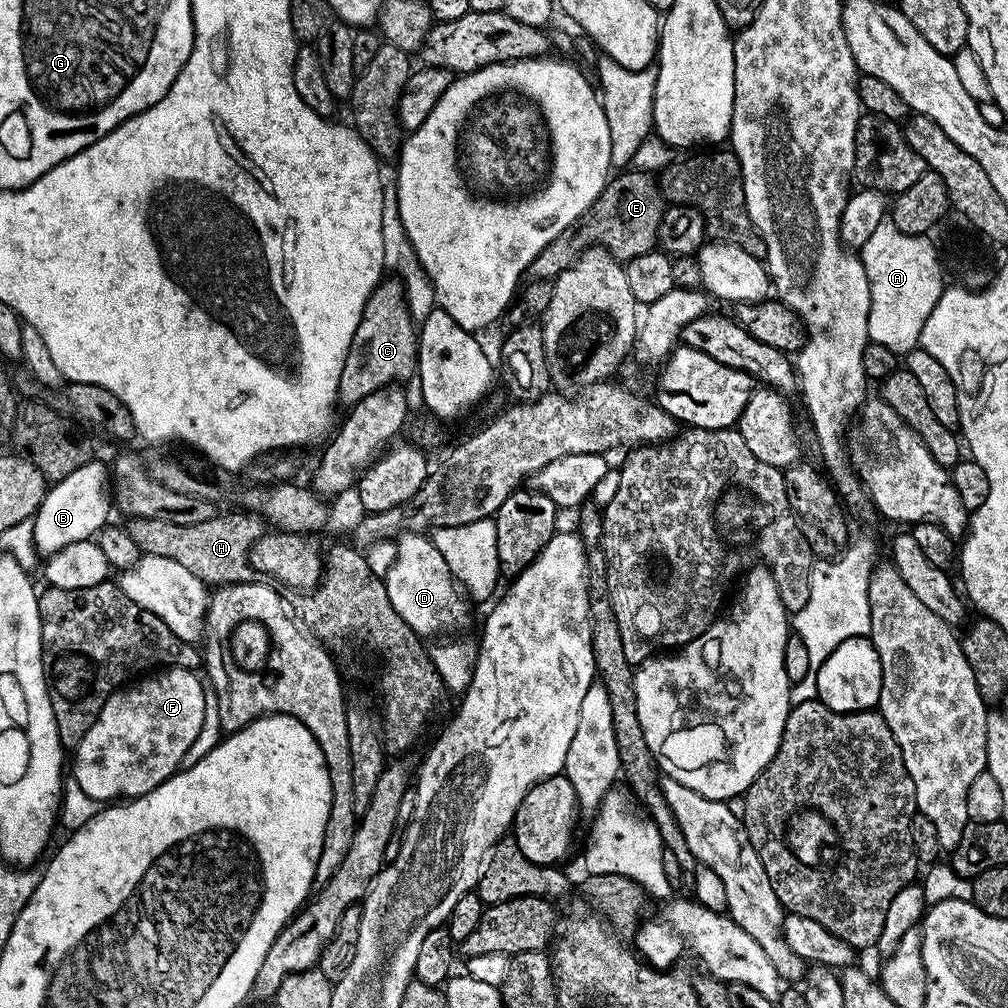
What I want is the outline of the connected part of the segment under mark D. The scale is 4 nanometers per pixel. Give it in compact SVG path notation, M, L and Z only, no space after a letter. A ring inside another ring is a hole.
M405 531L395 543L396 561L382 579L386 594L390 594L390 606L394 606L402 622L406 622L406 626L410 626L420 638L425 638L431 632L448 634L451 628L462 627L468 620L469 601L453 580L452 571L446 566L436 545L427 535L410 531Z

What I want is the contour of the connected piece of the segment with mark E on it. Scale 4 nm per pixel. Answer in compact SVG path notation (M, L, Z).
M623 171L609 179L595 202L572 223L564 225L562 234L539 252L534 262L530 262L527 275L533 280L555 281L588 247L601 246L621 262L633 260L657 245L657 230L665 207L663 192L651 173Z

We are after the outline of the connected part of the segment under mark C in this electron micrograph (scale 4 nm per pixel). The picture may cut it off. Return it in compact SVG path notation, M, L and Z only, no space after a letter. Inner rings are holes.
M381 279L370 294L366 306L362 310L362 318L358 322L358 330L354 330L354 338L350 342L350 350L346 354L346 362L342 366L340 379L339 403L344 406L357 404L366 394L374 394L374 390L384 388L387 384L408 382L413 379L416 370L416 349L418 347L418 324L413 320L405 300L405 288L399 279Z

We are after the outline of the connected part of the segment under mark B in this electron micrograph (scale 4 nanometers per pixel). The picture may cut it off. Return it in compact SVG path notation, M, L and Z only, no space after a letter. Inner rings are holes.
M89 460L66 478L55 481L44 493L39 510L33 517L37 553L49 556L72 542L95 537L107 525L113 504L111 473L106 464Z

